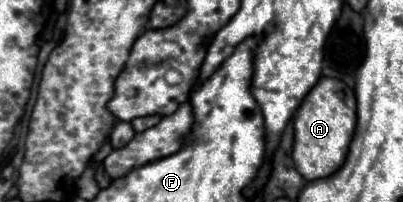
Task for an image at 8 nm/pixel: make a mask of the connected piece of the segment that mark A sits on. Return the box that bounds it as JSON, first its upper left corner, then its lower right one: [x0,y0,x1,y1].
[292,78,356,180]

